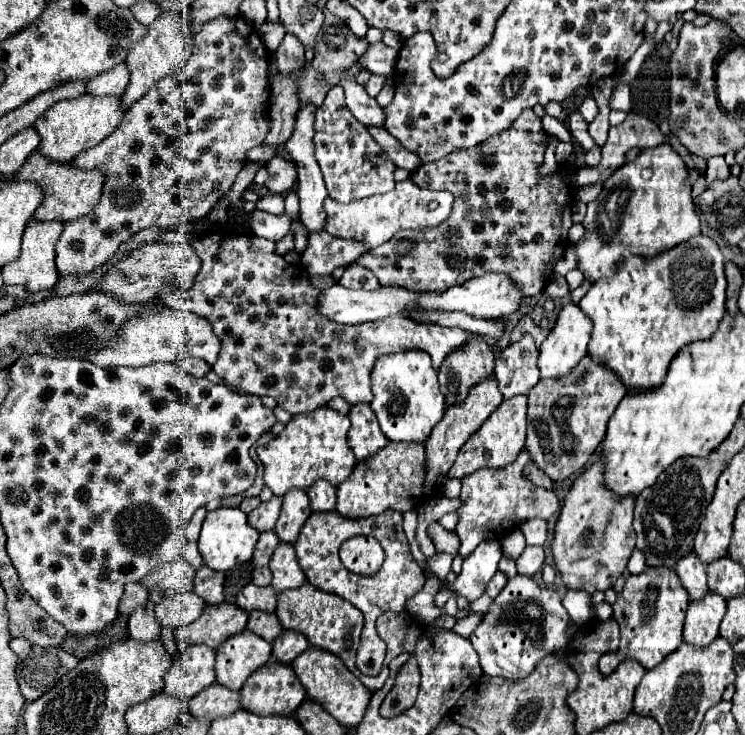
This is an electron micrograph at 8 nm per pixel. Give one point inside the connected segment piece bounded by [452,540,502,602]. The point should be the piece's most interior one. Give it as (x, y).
(478, 569)

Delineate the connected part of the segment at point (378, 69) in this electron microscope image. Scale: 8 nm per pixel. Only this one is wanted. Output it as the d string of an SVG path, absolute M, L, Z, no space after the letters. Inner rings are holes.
M378 42L368 48L368 52L364 54L364 60L360 60L360 66L368 68L374 74L390 76L390 74L394 74L396 56L398 56L398 50L388 48L384 42Z

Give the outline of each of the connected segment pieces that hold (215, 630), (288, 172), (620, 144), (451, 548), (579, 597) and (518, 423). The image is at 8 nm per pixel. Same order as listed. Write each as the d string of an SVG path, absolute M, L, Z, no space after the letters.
M232 602L206 606L198 620L188 626L174 631L176 645L180 652L188 644L206 644L210 648L218 648L228 636L234 636L246 628L248 612Z
M274 156L272 160L268 160L268 170L270 170L270 178L266 180L266 188L274 194L282 194L286 190L292 188L292 184L296 182L296 164L292 160L286 160L282 156Z
M634 110L628 112L628 118L620 124L610 128L608 142L602 148L602 160L596 168L584 166L580 168L580 176L576 178L576 188L584 184L594 184L598 180L606 180L620 164L624 164L624 154L630 148L652 148L664 142L664 134L660 128L644 114Z
M432 524L428 528L428 536L432 538L432 542L436 546L436 552L446 552L446 554L452 554L452 556L458 554L460 538L454 532L442 528L440 524Z
M566 588L562 598L564 608L568 610L574 624L586 624L592 620L592 596L578 588Z
M512 396L508 400L502 400L502 404L490 414L490 418L482 424L480 432L472 434L472 438L460 448L460 454L450 468L450 478L464 478L482 466L488 468L502 468L506 464L512 464L526 442L526 410L528 410L528 398L526 396Z

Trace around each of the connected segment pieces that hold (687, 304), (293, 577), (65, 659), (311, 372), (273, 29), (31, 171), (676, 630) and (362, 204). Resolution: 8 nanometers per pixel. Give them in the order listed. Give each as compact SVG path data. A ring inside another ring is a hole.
M694 236L688 242L682 242L670 250L664 250L652 258L628 256L620 260L616 272L598 280L586 296L580 300L580 308L592 318L592 338L588 352L600 362L614 370L628 390L646 390L660 386L670 360L676 352L692 342L712 336L718 328L718 320L724 316L726 300L726 278L724 278L724 258L720 246L710 236Z
M288 542L278 544L268 566L272 568L272 576L274 576L272 586L276 588L276 592L282 592L288 588L298 588L306 582L306 576L300 570L300 564L296 558L296 550Z
M32 646L32 652L16 668L16 680L26 700L36 700L46 694L68 670L80 660L62 648Z
M196 236L192 242L194 252L200 256L202 268L194 278L190 290L184 292L184 300L172 300L174 288L170 284L160 286L162 302L170 308L190 310L198 316L208 318L214 328L214 334L220 338L222 348L212 370L226 380L228 386L238 392L256 394L256 396L272 396L278 406L290 414L302 414L320 404L326 404L334 396L342 396L350 404L370 402L370 372L376 356L420 348L432 356L432 366L438 370L444 356L454 348L468 342L470 334L460 328L444 328L438 324L416 322L408 316L388 316L376 322L364 324L340 324L328 320L318 312L318 296L320 290L312 286L308 272L300 264L288 264L280 254L276 254L276 244L264 240L260 236Z
M276 22L276 24L262 24L260 26L260 36L262 36L262 40L264 40L264 44L268 44L270 46L270 52L274 50L274 48L278 48L278 44L280 44L280 40L284 38L284 28L280 26L280 22Z
M36 150L28 156L28 160L20 168L20 172L14 176L14 180L24 180L24 176L28 182L36 182L44 188L44 200L36 208L34 220L58 220L58 222L70 222L70 220L76 220L76 218L88 214L100 202L102 186L104 186L104 178L106 178L106 174L96 168L82 170L72 164L48 160L40 150Z
M646 566L642 574L630 574L626 578L624 590L614 602L614 620L620 624L622 634L620 648L618 654L606 654L600 658L600 672L612 672L624 658L636 658L646 670L660 664L684 640L682 628L688 602L690 596L680 584L678 574L666 566ZM610 656L614 658L614 666L610 666Z
M412 178L404 182L396 182L396 194L380 194L372 196L368 200L350 202L350 204L338 204L332 198L324 200L324 212L326 212L326 224L324 230L332 236L344 238L344 240L356 240L364 244L368 250L374 250L388 242L396 232L400 230L424 230L424 228L436 228L444 220L448 220L452 212L454 196L446 190L426 190L416 186ZM430 204L436 204L436 208L428 208Z

